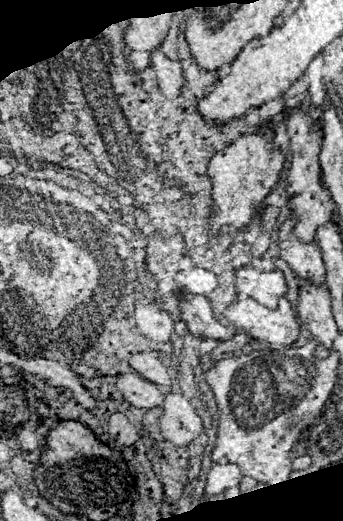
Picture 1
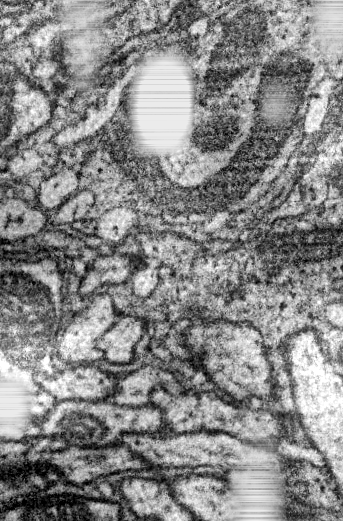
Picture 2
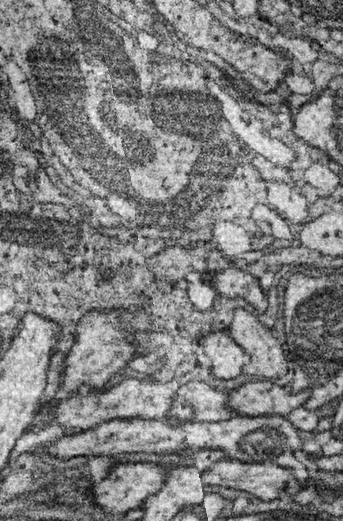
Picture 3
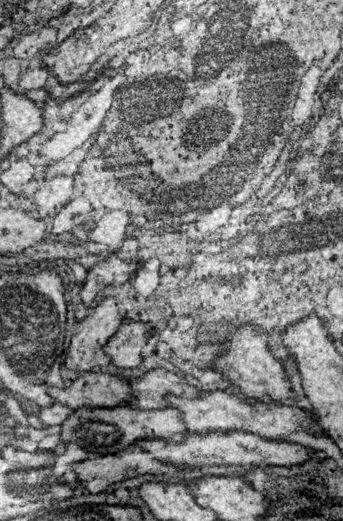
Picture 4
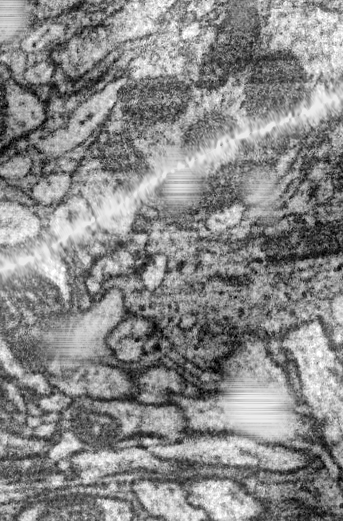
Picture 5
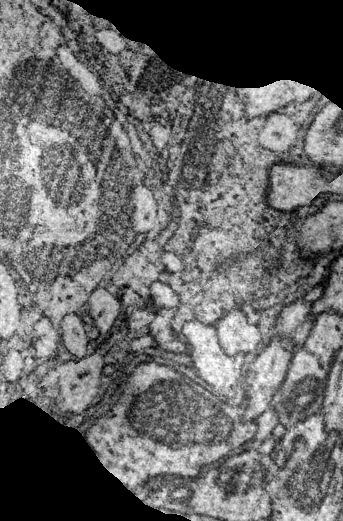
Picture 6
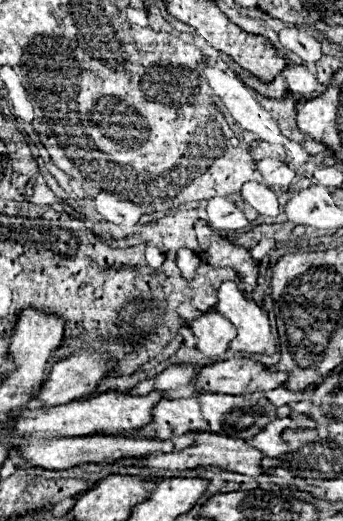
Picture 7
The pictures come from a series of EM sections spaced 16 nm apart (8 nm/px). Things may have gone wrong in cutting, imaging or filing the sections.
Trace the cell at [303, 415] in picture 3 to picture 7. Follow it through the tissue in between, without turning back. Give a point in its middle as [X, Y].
[278, 398]

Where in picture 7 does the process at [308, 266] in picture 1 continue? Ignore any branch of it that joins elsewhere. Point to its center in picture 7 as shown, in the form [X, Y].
[175, 383]

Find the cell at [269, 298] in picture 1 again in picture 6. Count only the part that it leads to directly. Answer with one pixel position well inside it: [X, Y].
[237, 334]

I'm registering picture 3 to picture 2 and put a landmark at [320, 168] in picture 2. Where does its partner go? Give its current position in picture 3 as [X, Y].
[19, 154]

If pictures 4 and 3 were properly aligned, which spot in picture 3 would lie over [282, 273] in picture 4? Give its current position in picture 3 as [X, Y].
[58, 267]

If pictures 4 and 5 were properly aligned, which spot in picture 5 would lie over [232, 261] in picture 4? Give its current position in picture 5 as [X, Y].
[240, 261]

